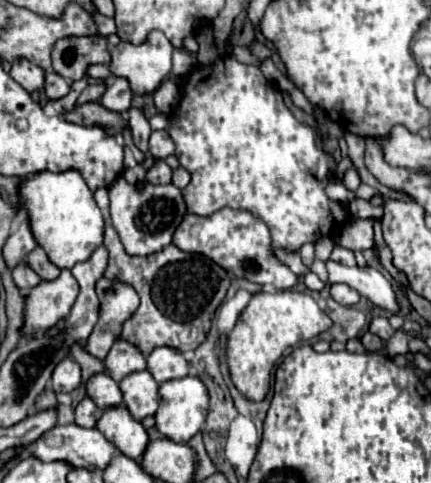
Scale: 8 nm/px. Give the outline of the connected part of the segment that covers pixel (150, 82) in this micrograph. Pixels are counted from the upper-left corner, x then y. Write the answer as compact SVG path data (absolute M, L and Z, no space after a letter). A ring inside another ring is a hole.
M152 31L142 45L132 45L132 43L120 41L116 45L116 49L112 51L112 61L110 61L108 67L110 67L112 75L128 79L128 83L132 85L134 95L146 95L146 93L156 91L160 87L160 83L164 81L164 77L168 77L170 57L172 57L170 41L164 37L164 33Z

